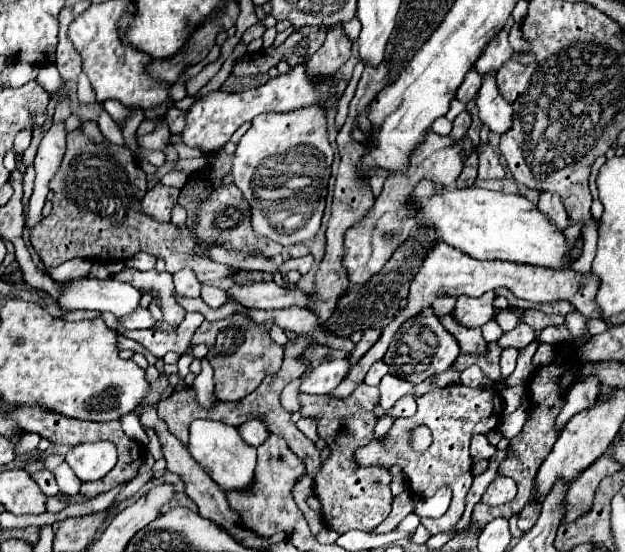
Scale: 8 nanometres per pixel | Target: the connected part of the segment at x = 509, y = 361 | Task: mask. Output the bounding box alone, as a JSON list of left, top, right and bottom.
[500,348,518,378]

